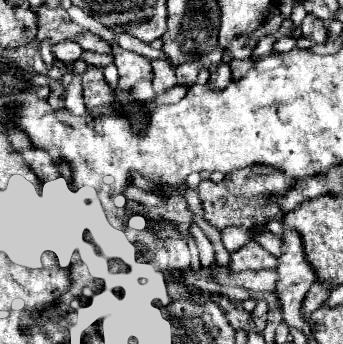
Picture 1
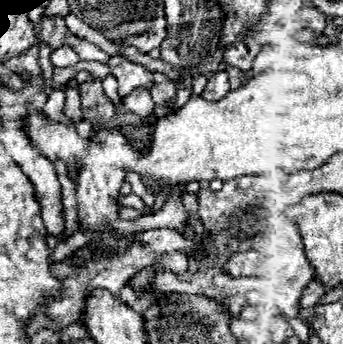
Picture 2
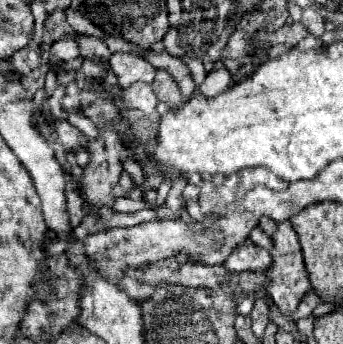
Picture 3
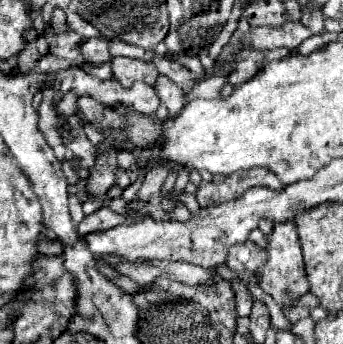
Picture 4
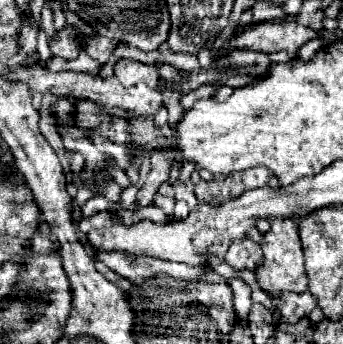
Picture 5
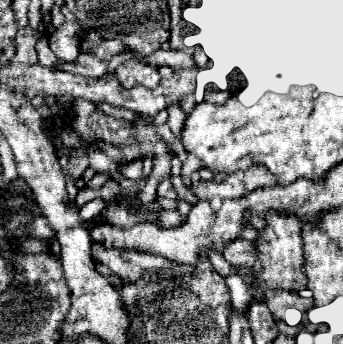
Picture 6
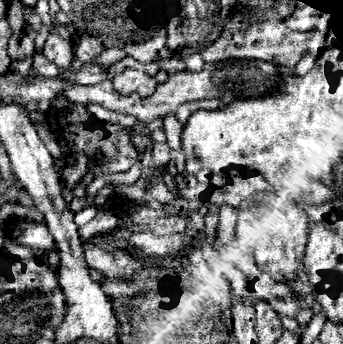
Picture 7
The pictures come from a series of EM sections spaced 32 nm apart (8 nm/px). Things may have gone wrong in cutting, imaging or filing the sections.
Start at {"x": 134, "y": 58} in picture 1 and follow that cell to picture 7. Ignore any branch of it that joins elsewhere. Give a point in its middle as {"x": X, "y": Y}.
{"x": 131, "y": 81}

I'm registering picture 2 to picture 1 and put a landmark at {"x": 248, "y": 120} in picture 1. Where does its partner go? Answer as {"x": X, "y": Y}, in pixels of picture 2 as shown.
{"x": 248, "y": 128}

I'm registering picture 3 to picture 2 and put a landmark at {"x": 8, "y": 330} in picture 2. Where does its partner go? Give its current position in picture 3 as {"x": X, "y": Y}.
{"x": 10, "y": 323}

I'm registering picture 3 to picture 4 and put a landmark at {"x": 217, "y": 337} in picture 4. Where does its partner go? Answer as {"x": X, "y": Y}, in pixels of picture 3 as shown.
{"x": 217, "y": 337}

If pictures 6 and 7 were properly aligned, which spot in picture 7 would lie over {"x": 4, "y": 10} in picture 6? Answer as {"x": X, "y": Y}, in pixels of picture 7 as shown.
{"x": 0, "y": 15}

